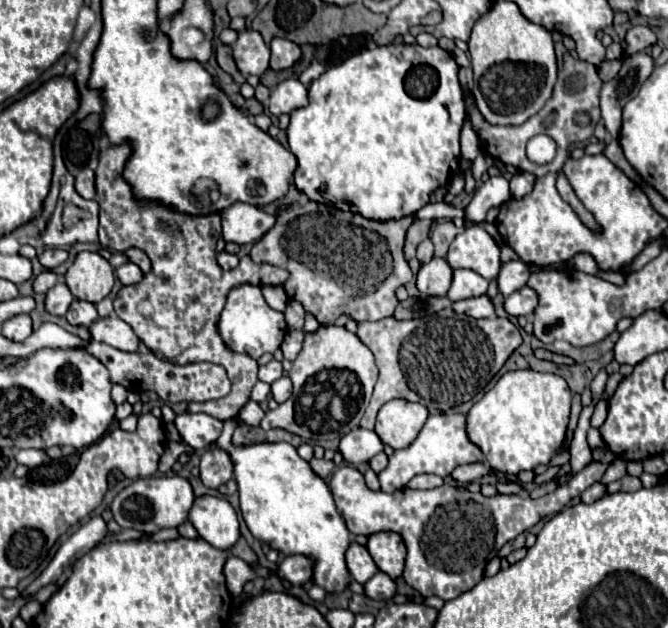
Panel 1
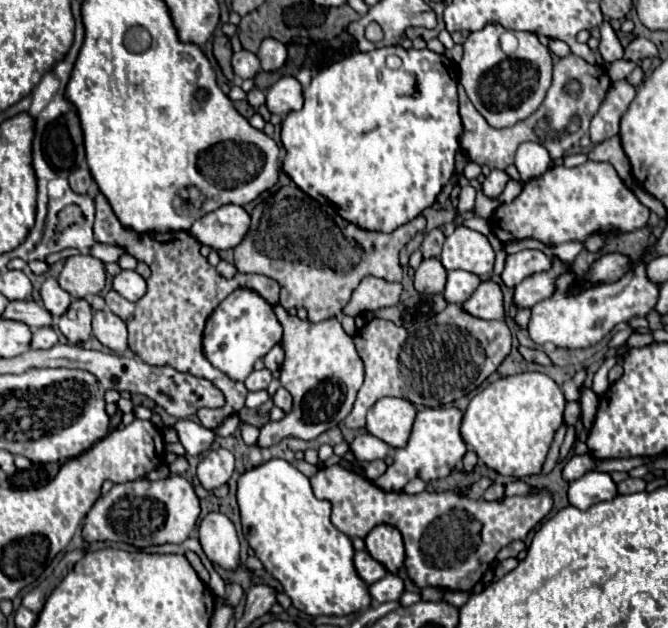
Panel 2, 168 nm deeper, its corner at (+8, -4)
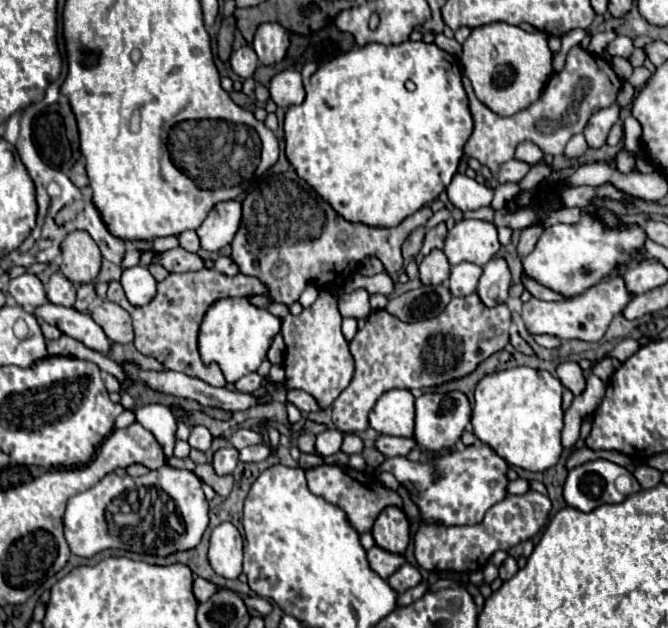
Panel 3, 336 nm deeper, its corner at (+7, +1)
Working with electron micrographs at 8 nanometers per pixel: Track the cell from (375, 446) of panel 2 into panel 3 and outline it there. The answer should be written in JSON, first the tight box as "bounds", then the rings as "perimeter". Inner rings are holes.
{"bounds":[374,435,416,457],"perimeter":[[[380,435],[374,445],[384,457],[398,457],[398,455],[408,455],[416,447],[416,441],[412,437],[406,439],[406,437]]]}

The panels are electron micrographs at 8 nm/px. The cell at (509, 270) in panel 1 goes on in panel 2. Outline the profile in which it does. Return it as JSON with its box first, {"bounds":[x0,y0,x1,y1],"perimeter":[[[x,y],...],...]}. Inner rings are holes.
{"bounds":[503,250,551,286],"perimeter":[[[521,250],[507,256],[505,270],[503,270],[503,282],[505,286],[517,286],[523,278],[537,270],[547,270],[551,266],[549,258],[541,250]]]}

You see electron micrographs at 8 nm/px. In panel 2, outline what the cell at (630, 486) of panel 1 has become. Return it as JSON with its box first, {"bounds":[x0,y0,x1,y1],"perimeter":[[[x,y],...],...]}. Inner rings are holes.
{"bounds":[619,478,645,494],"perimeter":[[[627,478],[619,482],[619,494],[635,494],[645,490],[645,480],[643,478]]]}

